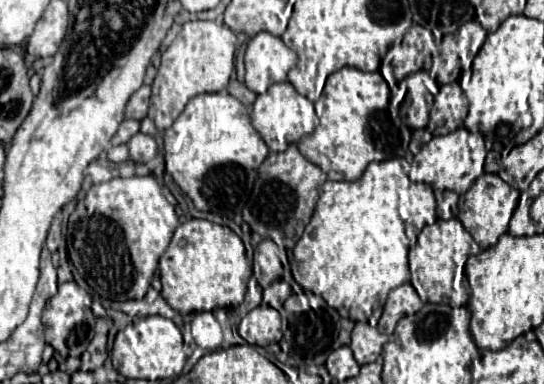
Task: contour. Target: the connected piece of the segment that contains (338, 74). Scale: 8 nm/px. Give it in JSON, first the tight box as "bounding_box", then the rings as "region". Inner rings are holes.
{"bounding_box":[299,67,411,181],"region":[[[343,67],[327,77],[325,89],[314,104],[319,125],[311,135],[301,137],[299,151],[331,181],[357,181],[373,161],[405,157],[411,129],[397,127],[389,115],[389,85],[381,73],[365,73]]]}

